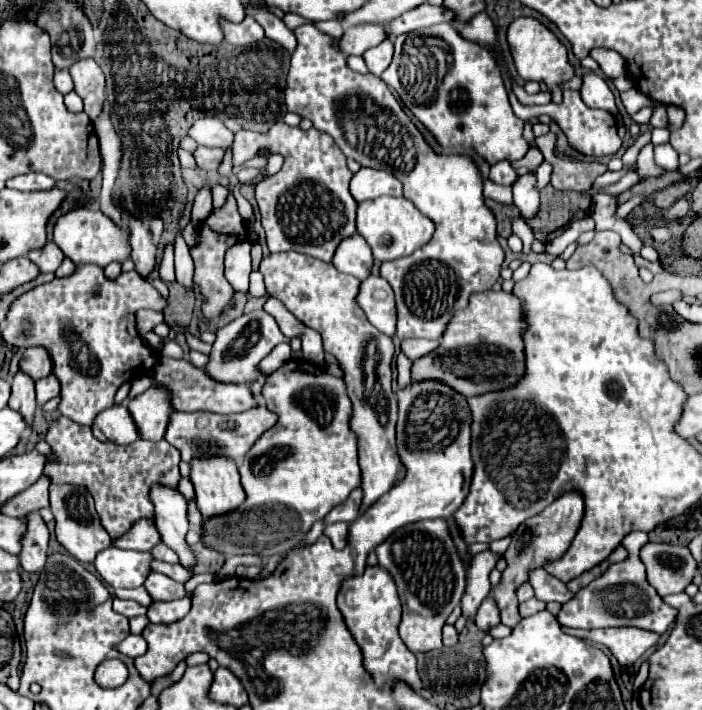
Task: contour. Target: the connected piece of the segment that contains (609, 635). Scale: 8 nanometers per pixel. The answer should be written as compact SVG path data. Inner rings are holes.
M566 627L562 629L588 643L606 645L612 651L612 655L620 661L620 665L632 665L660 639L658 633L650 633L638 627L608 627L608 629L592 629L592 631L578 631Z

